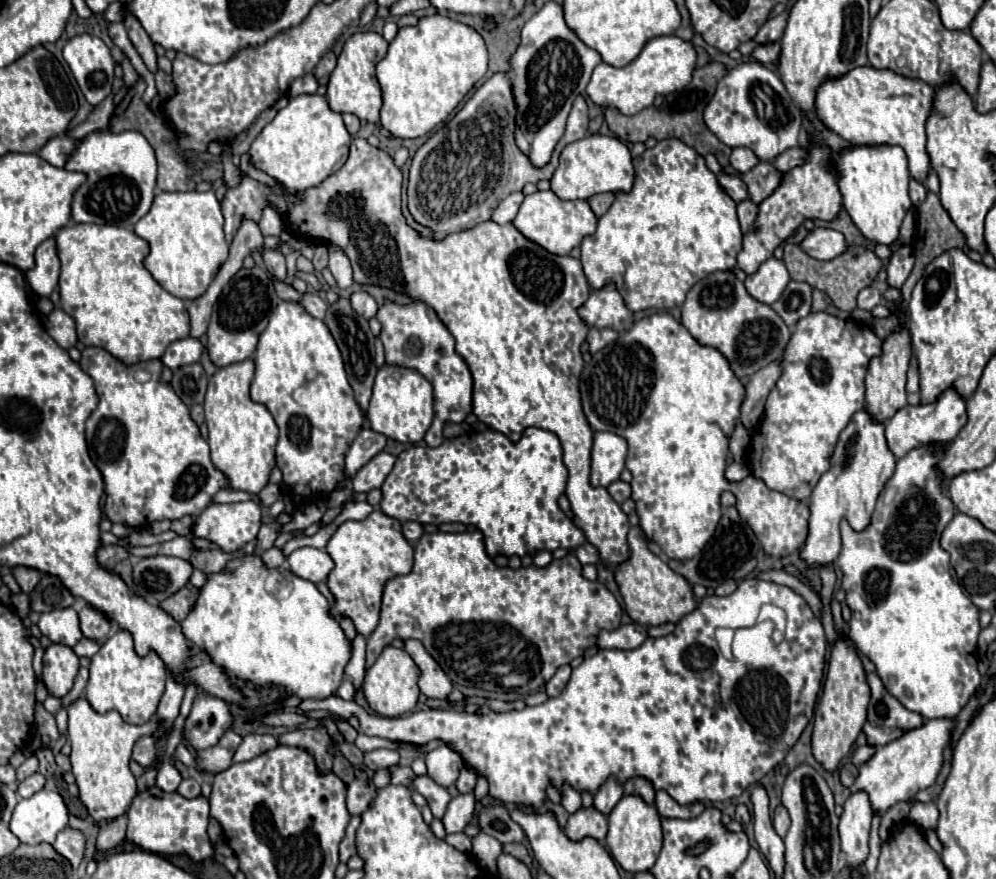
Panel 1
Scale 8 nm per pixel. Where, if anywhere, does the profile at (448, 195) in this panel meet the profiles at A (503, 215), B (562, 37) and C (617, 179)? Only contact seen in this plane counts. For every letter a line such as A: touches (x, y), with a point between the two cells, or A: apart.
A: touches (501, 200)
B: touches (515, 126)
C: touches (562, 151)

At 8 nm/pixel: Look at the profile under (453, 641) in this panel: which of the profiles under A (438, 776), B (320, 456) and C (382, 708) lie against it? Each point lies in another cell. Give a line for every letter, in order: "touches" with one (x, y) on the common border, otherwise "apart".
A: apart
B: apart
C: touches (378, 655)

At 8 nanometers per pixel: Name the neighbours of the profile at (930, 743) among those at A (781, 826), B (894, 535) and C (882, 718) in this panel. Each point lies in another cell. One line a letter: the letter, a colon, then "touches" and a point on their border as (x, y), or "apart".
A: apart
B: touches (940, 718)
C: touches (902, 735)

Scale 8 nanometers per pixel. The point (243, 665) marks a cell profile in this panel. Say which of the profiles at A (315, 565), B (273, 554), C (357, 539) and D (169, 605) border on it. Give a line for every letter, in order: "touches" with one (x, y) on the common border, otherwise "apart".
A: touches (306, 579)
B: touches (264, 561)
C: touches (331, 615)
D: touches (191, 606)

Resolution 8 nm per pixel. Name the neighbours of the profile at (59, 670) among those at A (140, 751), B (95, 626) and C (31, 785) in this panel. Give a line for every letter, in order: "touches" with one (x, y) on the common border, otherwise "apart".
A: apart
B: apart
C: apart

